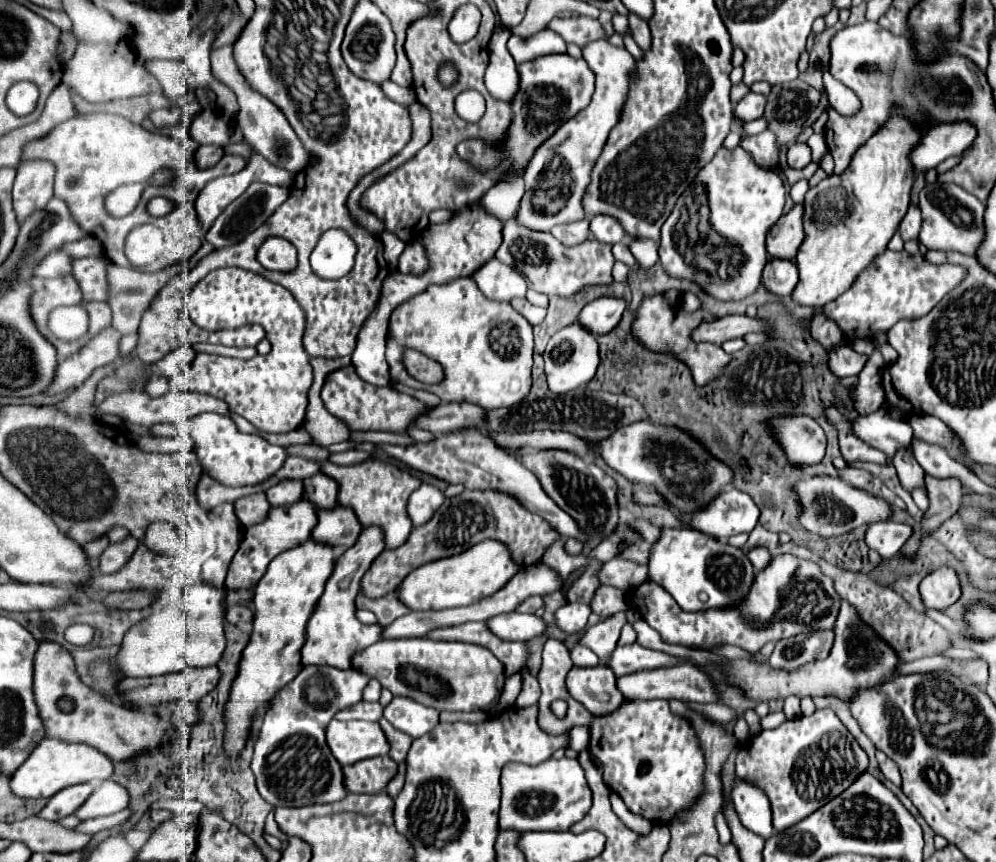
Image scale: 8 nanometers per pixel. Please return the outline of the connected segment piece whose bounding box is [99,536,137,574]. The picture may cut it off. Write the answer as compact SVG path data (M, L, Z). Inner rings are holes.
M127 536L121 542L109 544L107 550L101 554L101 566L99 566L99 570L103 574L117 572L131 558L131 554L135 552L135 548L137 548L137 540L131 538L131 536Z

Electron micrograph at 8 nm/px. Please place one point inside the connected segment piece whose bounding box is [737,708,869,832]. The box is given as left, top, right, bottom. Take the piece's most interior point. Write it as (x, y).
(803, 763)

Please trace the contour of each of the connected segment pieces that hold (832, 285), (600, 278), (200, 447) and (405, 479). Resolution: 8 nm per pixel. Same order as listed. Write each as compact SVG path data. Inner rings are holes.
M895 110L889 122L855 152L851 166L843 174L827 176L809 188L803 200L805 240L793 260L799 266L799 282L791 292L795 304L821 308L835 300L875 254L885 252L909 206L913 186L909 152L919 138L921 132L911 126L901 110Z
M513 220L503 224L503 244L497 250L495 258L513 270L519 270L527 280L529 288L547 296L561 296L569 298L587 286L611 286L613 276L613 254L611 246L597 242L595 238L587 238L579 246L563 246L553 234L549 232L535 232L531 228L519 226Z
M197 414L195 418L187 420L187 426L189 426L189 436L193 440L193 446L195 446L195 454L201 462L201 466L205 468L205 474L209 474L213 480L217 480L223 486L255 486L255 484L261 484L267 478L271 478L283 466L283 462L287 458L283 448L269 444L263 436L239 432L235 422L231 418L223 418L223 414Z
M295 444L295 446L287 446L285 450L289 456L303 456L307 460L319 462L321 472L327 474L329 478L333 478L339 486L337 502L341 506L355 510L355 516L359 518L363 528L365 526L379 526L383 530L383 538L385 538L387 548L399 548L407 540L413 526L405 514L405 504L407 504L409 494L421 486L419 478L411 476L409 472L401 472L393 464L387 464L381 460L367 460L367 462L353 464L353 466L339 466L329 460L331 454L325 448L315 446L315 444Z

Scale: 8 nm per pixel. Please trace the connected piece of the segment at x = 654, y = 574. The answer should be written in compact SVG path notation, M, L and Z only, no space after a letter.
M663 528L659 542L651 548L649 578L663 586L687 612L729 608L743 602L755 580L755 570L741 548L711 538L703 532Z

